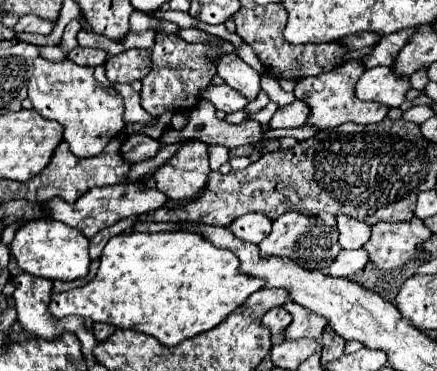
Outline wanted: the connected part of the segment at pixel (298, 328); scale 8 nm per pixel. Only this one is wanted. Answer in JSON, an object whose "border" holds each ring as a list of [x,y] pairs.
{"border":[[[289,301],[283,305],[291,315],[293,315],[293,321],[291,325],[285,329],[285,339],[317,339],[321,337],[327,321],[323,321],[323,317],[311,313],[309,309]]]}

